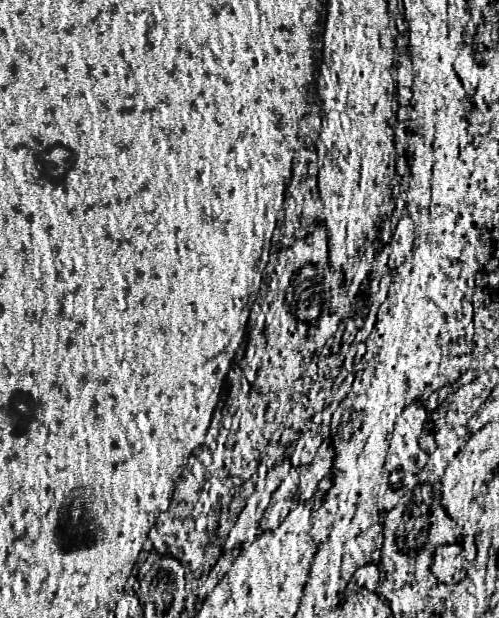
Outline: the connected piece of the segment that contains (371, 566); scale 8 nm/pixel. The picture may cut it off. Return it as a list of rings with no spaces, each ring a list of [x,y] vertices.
[[[367,562],[365,566],[361,566],[355,576],[353,576],[353,582],[357,588],[369,588],[369,590],[375,590],[377,586],[381,586],[381,564],[377,562]]]

